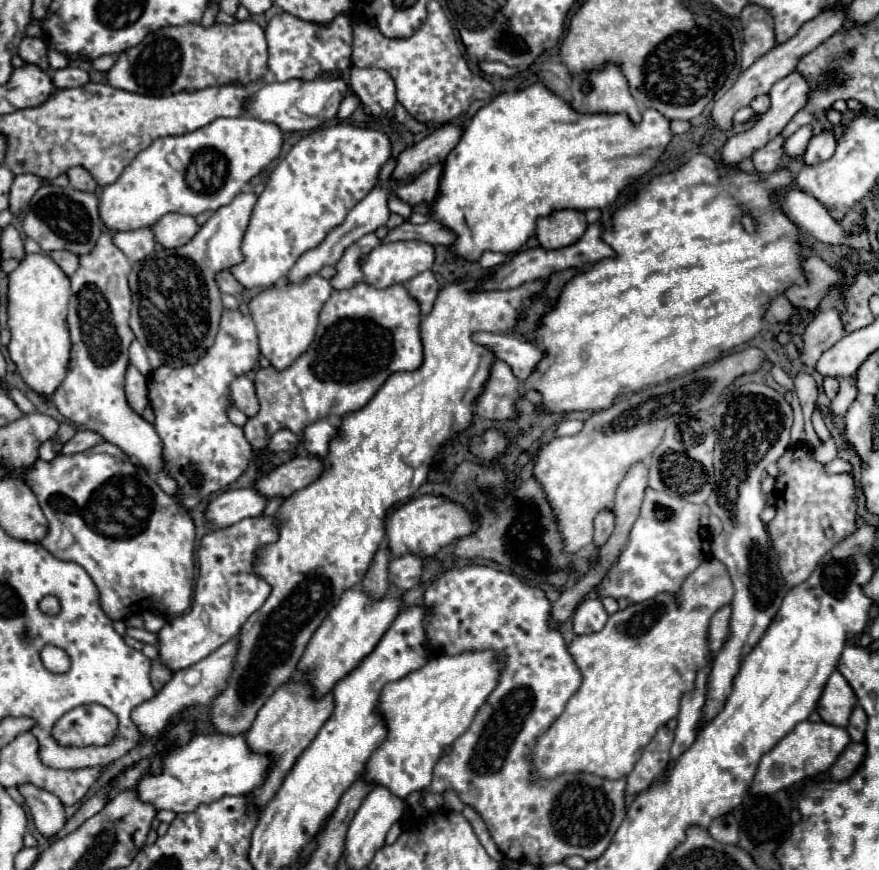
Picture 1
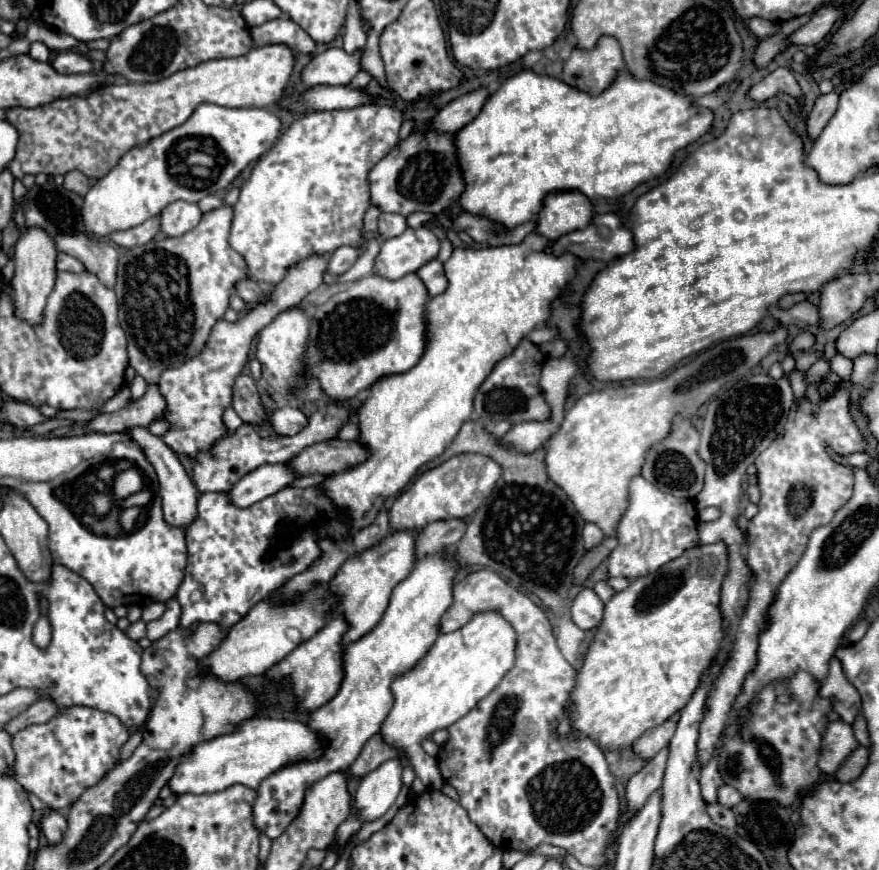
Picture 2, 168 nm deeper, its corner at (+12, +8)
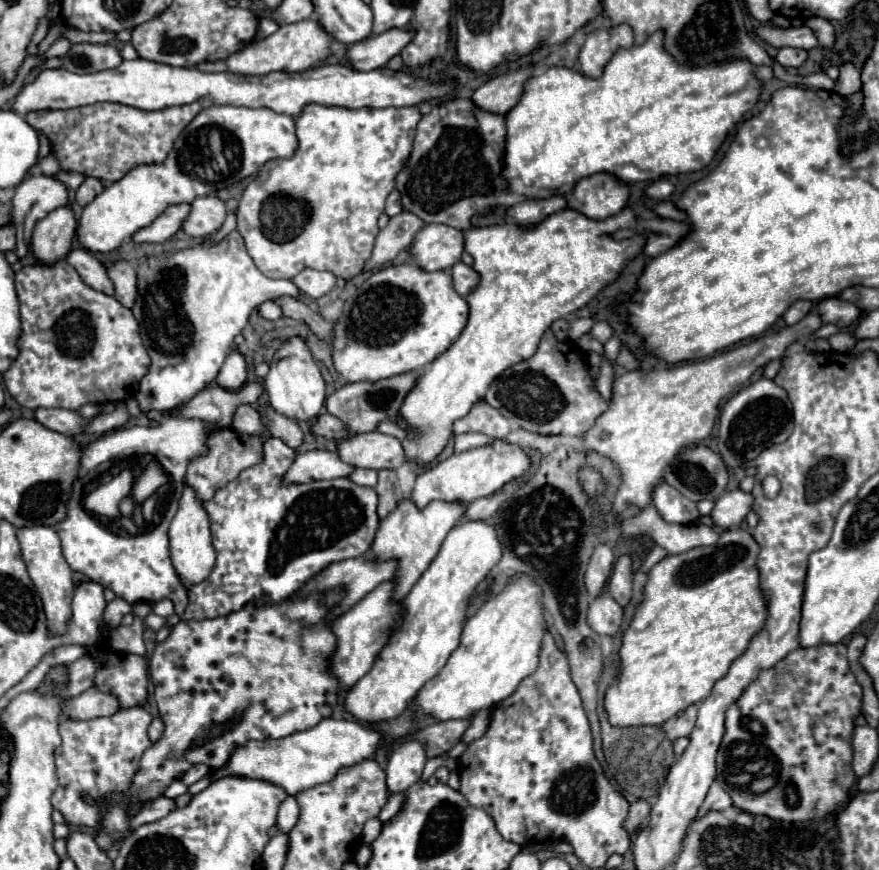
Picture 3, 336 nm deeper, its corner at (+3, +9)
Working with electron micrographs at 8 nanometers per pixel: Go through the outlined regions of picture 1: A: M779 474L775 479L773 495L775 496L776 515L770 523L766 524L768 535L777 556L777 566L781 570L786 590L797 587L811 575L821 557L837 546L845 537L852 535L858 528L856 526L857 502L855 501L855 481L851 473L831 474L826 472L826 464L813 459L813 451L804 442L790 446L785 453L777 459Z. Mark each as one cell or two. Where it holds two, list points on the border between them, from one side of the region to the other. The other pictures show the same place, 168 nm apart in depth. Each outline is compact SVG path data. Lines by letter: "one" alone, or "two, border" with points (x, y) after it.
A: one

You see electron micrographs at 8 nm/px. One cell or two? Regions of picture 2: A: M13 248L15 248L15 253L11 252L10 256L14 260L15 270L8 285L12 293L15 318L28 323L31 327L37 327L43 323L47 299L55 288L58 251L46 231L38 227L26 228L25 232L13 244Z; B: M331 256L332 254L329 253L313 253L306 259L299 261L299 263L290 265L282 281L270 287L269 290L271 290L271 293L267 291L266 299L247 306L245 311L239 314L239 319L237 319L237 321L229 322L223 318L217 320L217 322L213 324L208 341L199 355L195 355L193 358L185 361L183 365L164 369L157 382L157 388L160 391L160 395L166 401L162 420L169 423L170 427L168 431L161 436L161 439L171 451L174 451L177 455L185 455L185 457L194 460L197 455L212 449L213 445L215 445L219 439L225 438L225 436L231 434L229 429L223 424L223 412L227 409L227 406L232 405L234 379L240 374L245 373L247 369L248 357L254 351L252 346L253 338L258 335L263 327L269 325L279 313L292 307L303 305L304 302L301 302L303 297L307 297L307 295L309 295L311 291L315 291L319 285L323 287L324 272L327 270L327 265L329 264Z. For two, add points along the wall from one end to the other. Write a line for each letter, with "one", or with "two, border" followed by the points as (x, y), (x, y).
A: one
B: one

